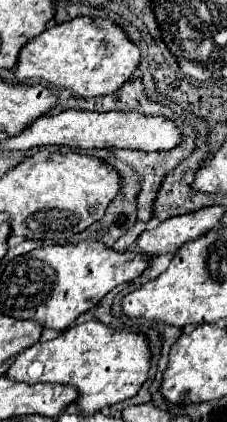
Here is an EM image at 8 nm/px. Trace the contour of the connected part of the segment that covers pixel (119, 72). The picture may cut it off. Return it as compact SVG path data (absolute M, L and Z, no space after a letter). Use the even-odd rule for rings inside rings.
M76 17L46 29L34 37L16 63L18 81L44 81L54 87L72 89L82 99L110 95L118 91L140 63L140 49L128 39L126 31L110 19Z

